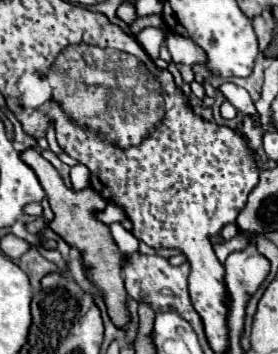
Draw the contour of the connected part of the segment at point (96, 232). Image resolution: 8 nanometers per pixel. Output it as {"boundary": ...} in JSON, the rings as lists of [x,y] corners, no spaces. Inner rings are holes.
{"boundary":[[[26,148],[24,152],[20,152],[20,158],[36,172],[48,200],[50,200],[50,206],[54,210],[54,220],[50,222],[50,228],[68,244],[68,246],[74,246],[80,256],[82,256],[82,268],[84,268],[84,274],[86,278],[90,280],[90,284],[94,288],[98,288],[104,296],[104,304],[106,304],[106,312],[112,320],[112,324],[116,328],[126,328],[130,324],[130,312],[128,312],[128,302],[126,302],[126,290],[124,290],[124,280],[122,280],[122,254],[110,234],[110,228],[100,222],[96,218],[98,212],[102,212],[106,208],[108,202],[104,202],[104,198],[94,192],[92,188],[84,188],[84,190],[70,190],[60,174],[56,172],[56,168],[46,160],[42,158],[42,154],[36,150],[36,148]]]}

